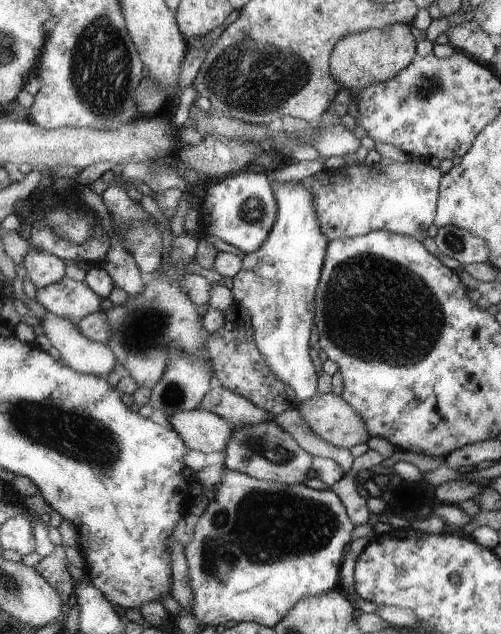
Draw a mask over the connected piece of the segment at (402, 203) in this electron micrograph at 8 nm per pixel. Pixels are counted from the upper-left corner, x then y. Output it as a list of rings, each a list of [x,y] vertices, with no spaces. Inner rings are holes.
[[[409,159],[406,163],[393,161],[386,166],[353,163],[336,170],[323,169],[302,182],[315,194],[316,214],[322,232],[332,242],[372,231],[416,235],[419,230],[428,230],[435,224],[443,173],[428,162]]]

